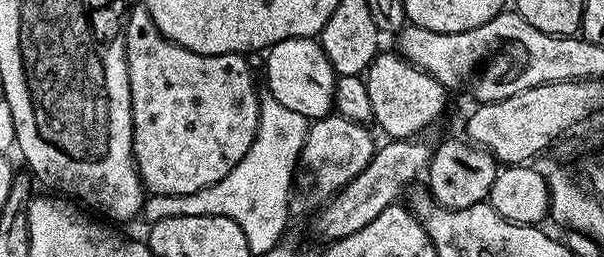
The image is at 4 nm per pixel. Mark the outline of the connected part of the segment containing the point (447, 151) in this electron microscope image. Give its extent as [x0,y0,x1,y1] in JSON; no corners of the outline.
[425,138,500,210]

